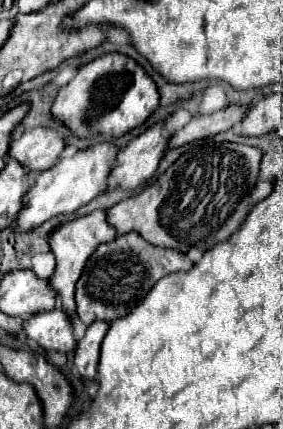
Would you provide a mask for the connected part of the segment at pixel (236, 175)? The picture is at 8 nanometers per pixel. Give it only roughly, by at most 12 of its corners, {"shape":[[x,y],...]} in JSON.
{"shape":[[206,141],[108,209],[118,235],[206,251],[246,219],[256,147]]}

